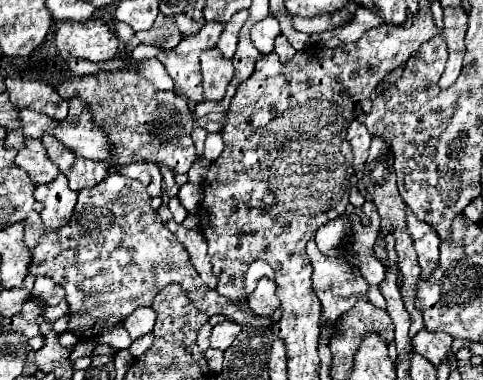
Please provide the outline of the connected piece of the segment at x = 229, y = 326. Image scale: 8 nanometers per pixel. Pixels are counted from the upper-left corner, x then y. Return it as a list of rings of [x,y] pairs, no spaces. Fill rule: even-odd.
[[[224,321],[224,323],[214,325],[212,337],[210,337],[210,347],[226,351],[232,345],[232,341],[238,337],[240,331],[242,331],[242,327],[234,321]]]

